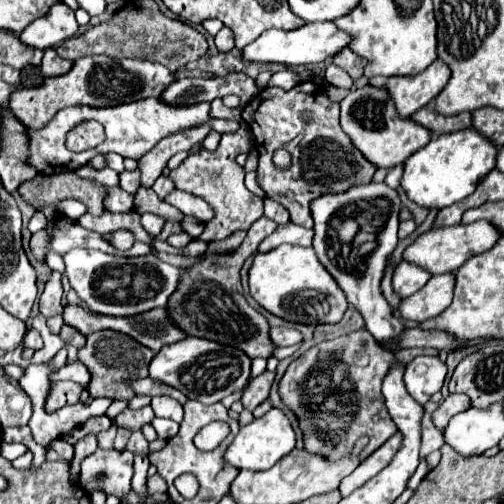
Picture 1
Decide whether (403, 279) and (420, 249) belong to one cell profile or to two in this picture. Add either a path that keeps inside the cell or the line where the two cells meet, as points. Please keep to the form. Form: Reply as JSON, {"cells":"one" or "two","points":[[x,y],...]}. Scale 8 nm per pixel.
{"cells":"two","points":[[403,260],[408,260],[410,261],[410,263],[415,263],[420,267],[424,267],[424,269],[427,269],[433,276]]}

